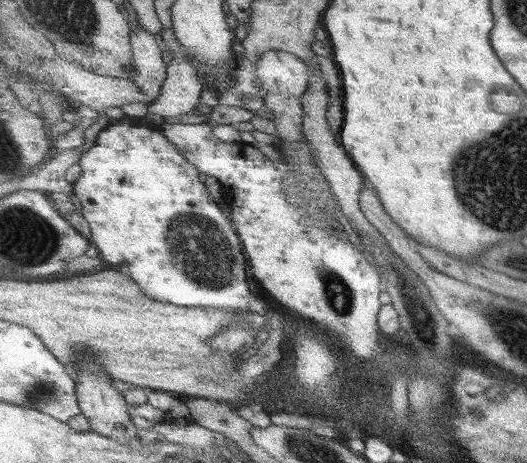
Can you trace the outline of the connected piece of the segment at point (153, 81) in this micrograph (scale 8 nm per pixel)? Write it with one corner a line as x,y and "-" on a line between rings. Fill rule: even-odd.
138,21
138,27
131,33
136,60
136,78
132,78
145,94
158,99
169,77
169,68
164,63
164,51
148,28

